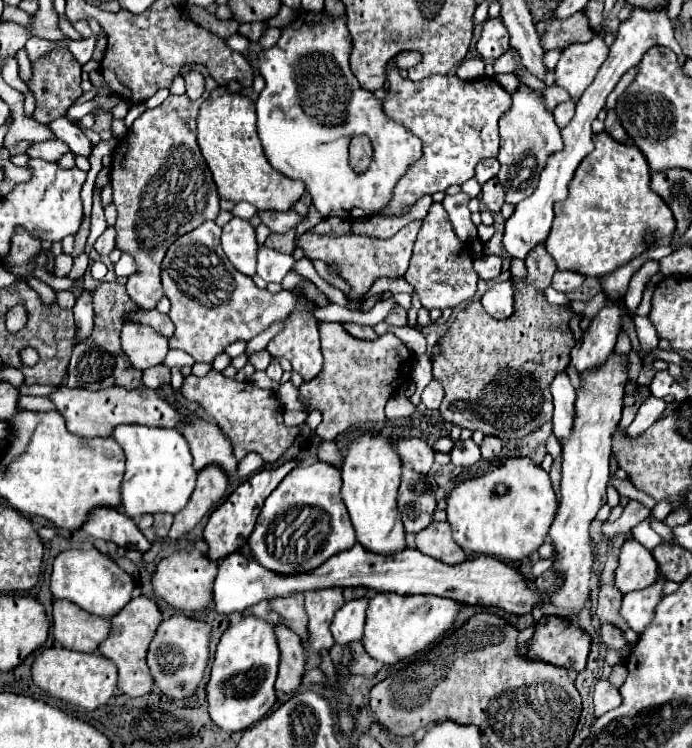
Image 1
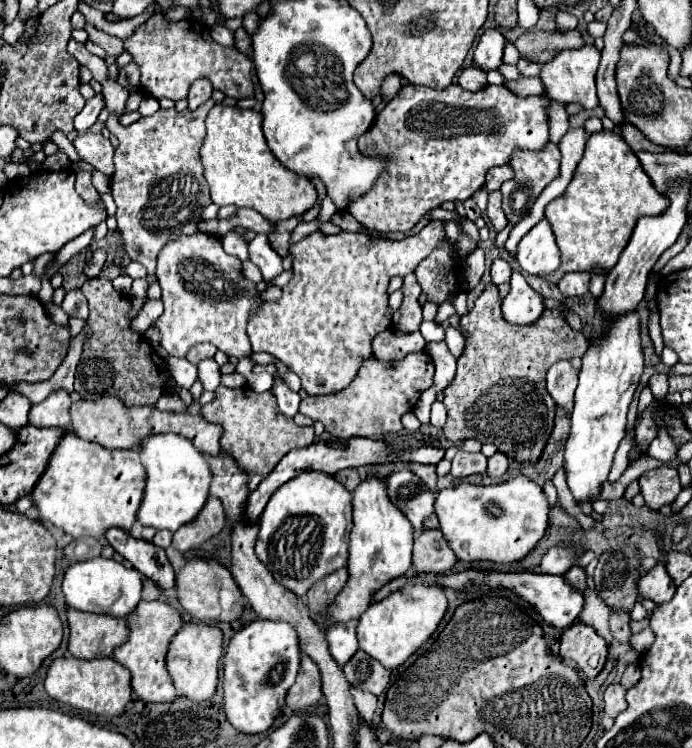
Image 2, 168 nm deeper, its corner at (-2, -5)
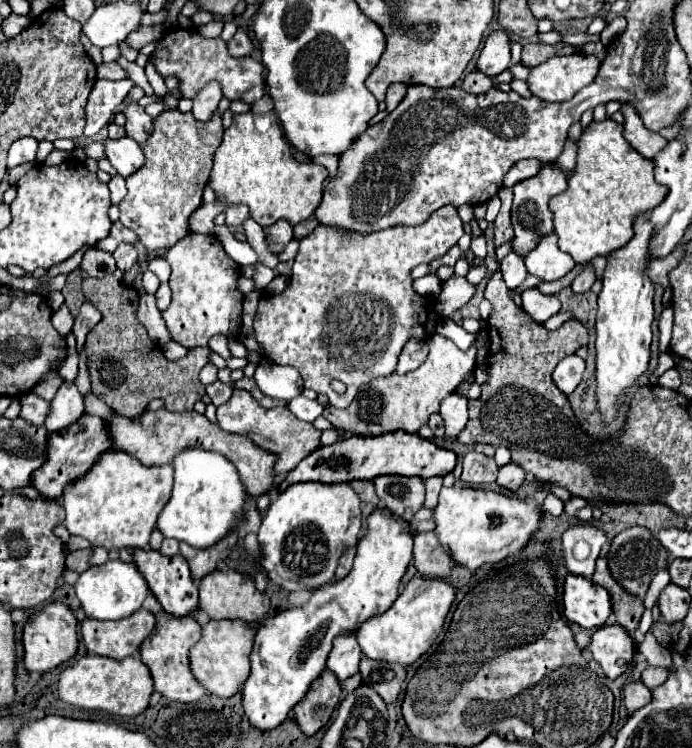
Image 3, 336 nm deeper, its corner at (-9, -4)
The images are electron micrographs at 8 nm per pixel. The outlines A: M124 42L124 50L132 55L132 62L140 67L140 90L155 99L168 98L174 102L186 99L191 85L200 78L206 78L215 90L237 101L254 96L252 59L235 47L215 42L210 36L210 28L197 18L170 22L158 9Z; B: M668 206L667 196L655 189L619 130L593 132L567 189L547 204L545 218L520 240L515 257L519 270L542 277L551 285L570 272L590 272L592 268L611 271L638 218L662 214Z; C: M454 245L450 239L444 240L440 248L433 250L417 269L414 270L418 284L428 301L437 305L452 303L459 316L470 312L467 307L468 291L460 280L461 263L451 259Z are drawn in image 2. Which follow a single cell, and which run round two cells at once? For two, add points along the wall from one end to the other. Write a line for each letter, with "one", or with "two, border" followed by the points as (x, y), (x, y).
A: one
B: two, border (546, 218), (555, 238), (560, 255), (560, 263), (551, 273), (543, 277)
C: one

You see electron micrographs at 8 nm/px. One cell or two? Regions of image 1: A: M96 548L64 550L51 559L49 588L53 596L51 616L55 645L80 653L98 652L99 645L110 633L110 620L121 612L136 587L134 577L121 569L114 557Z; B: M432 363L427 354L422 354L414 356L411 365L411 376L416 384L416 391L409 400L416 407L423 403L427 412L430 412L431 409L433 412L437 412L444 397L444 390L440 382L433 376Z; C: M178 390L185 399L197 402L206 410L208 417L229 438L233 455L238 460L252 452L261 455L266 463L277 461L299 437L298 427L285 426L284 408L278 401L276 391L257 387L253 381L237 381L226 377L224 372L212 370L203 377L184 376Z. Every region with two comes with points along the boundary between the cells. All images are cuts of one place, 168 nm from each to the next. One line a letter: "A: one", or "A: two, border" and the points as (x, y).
A: two, border (54, 601), (64, 599), (74, 602), (89, 612), (109, 620)
B: two, border (433, 376), (420, 393), (419, 399), (421, 402)
C: one

